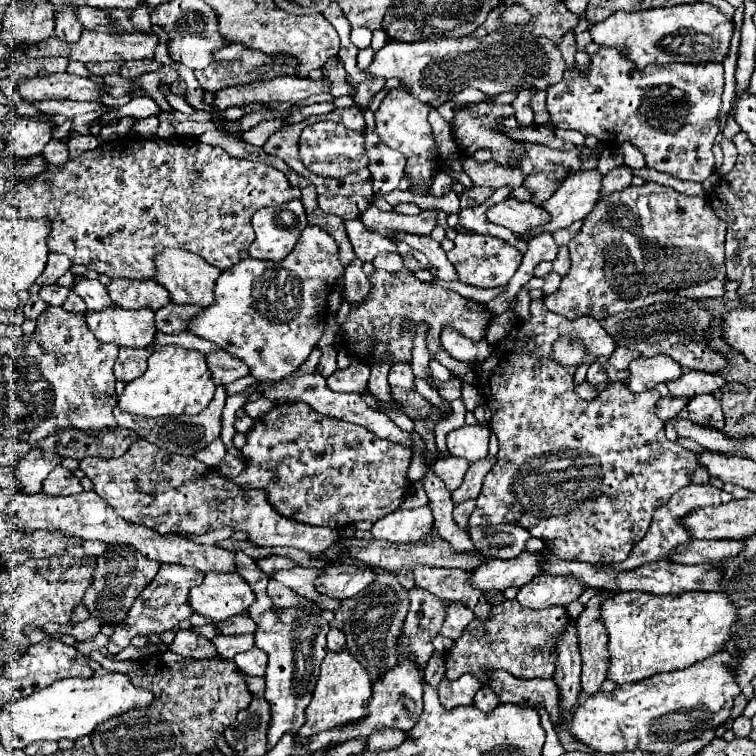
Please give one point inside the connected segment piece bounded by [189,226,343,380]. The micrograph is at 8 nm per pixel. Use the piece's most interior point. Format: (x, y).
(270, 314)

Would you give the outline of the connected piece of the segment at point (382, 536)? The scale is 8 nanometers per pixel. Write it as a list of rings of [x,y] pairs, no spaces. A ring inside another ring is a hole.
[[[429,506],[413,508],[413,510],[395,510],[381,520],[377,520],[371,528],[373,538],[387,542],[417,542],[421,540],[433,526],[433,514]]]

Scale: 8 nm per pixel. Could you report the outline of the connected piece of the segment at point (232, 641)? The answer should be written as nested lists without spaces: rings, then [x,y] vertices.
[[[221,634],[221,636],[215,636],[211,642],[215,644],[221,658],[231,660],[235,654],[253,648],[253,634],[243,634],[243,636],[223,636]]]

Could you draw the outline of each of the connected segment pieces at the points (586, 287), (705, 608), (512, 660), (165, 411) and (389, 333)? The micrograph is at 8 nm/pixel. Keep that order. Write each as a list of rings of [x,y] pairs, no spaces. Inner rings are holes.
[[[645,182],[643,186],[627,186],[611,196],[599,198],[595,208],[583,220],[583,228],[569,240],[571,270],[563,276],[559,292],[545,298],[547,310],[575,320],[583,314],[591,314],[599,320],[619,314],[623,310],[637,310],[655,302],[679,300],[679,298],[715,298],[723,296],[725,264],[723,242],[725,222],[719,220],[711,204],[699,196],[685,196],[671,186],[657,182]]]
[[[599,590],[605,594],[601,602],[601,618],[609,632],[609,654],[611,666],[607,678],[625,684],[625,682],[639,682],[659,672],[681,670],[695,662],[705,660],[707,656],[723,650],[723,644],[731,640],[731,626],[739,620],[737,604],[731,604],[727,592],[685,592],[685,594],[667,594],[667,596],[653,596],[647,592],[611,592]]]
[[[505,600],[493,606],[487,622],[473,620],[461,638],[455,640],[453,648],[445,654],[445,678],[457,680],[461,674],[473,674],[483,684],[487,682],[485,672],[503,668],[517,678],[547,678],[555,670],[555,644],[563,632],[567,632],[569,616],[563,606],[551,606],[545,610],[523,608],[517,600]],[[549,644],[549,648],[547,648]]]
[[[169,344],[153,350],[153,356],[147,360],[147,372],[139,376],[139,380],[125,386],[123,394],[119,396],[119,406],[131,414],[151,418],[199,414],[209,406],[213,392],[215,384],[205,362],[205,354]]]
[[[405,266],[399,272],[375,270],[369,276],[369,282],[371,290],[367,298],[359,304],[351,304],[351,310],[341,324],[343,344],[347,348],[357,346],[357,358],[365,364],[375,364],[383,358],[391,358],[393,362],[403,360],[409,364],[413,354],[413,336],[419,324],[427,326],[427,348],[435,358],[435,354],[443,350],[439,340],[443,328],[451,326],[461,336],[479,342],[485,338],[489,320],[493,318],[493,312],[487,304],[463,298],[461,294],[447,290],[435,282],[423,282]]]

